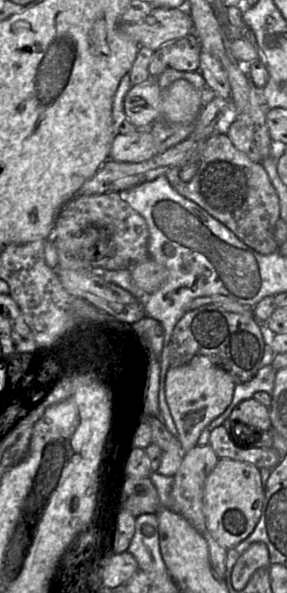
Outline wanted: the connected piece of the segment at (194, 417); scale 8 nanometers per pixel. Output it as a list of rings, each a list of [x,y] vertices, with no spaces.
[[[195,356],[188,363],[170,366],[166,376],[166,401],[178,430],[183,452],[197,446],[202,431],[229,406],[236,383],[222,367],[206,356]]]

